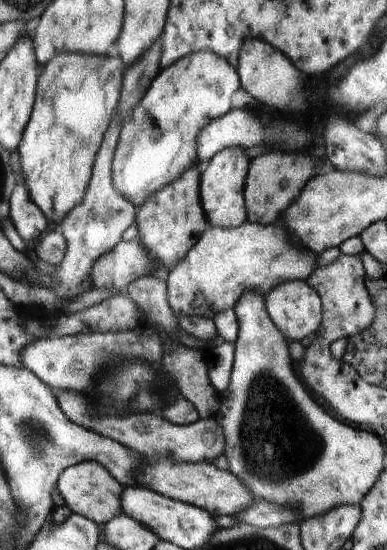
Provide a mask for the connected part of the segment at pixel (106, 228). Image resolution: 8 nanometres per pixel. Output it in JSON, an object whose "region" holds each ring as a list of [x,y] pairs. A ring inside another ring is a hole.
{"region":[[[114,115],[109,130],[106,131],[102,146],[99,147],[97,158],[94,160],[93,180],[89,184],[82,203],[69,212],[58,227],[67,240],[67,252],[62,264],[59,265],[54,276],[54,288],[51,291],[59,295],[73,295],[86,289],[91,289],[90,272],[96,260],[109,252],[119,241],[121,234],[136,220],[136,209],[125,200],[112,181],[112,160],[121,138],[122,116]]]}

